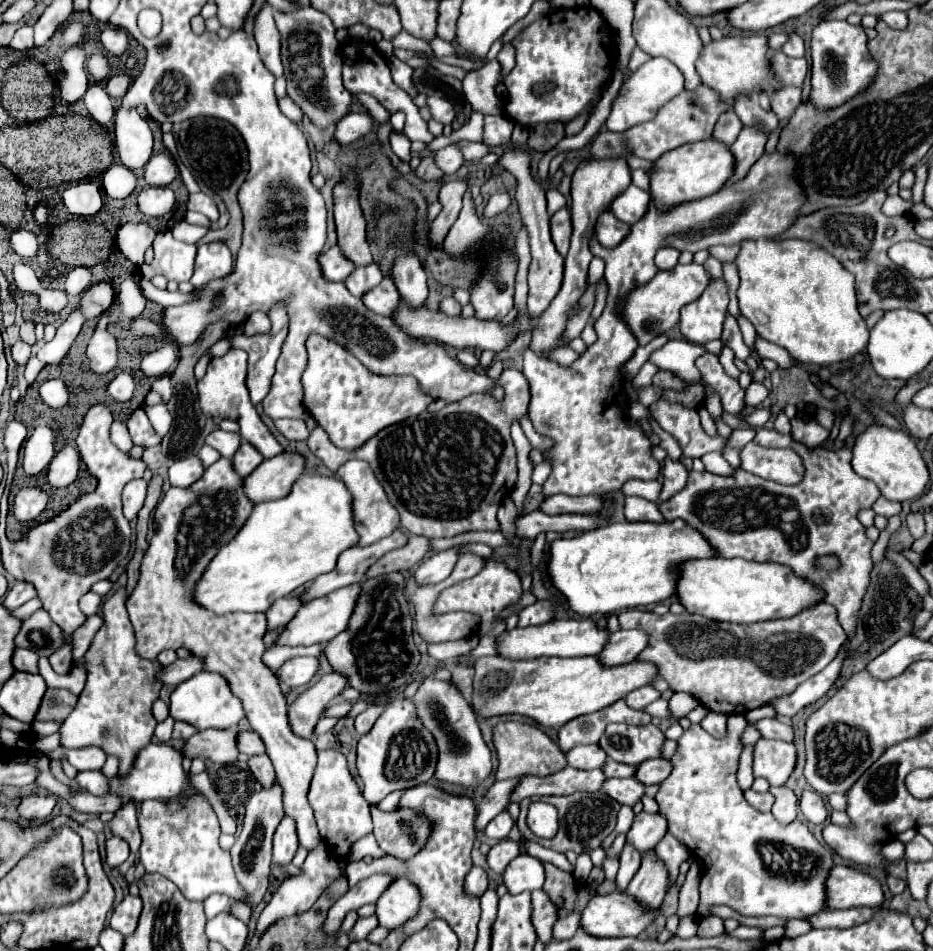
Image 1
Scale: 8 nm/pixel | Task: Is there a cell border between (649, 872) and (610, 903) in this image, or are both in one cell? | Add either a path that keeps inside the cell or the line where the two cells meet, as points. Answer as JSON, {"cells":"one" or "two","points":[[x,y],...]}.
{"cells":"two","points":[[625,891],[626,893],[628,893],[630,897],[633,897],[636,901],[640,901],[642,905],[647,906],[649,910],[656,909]]}

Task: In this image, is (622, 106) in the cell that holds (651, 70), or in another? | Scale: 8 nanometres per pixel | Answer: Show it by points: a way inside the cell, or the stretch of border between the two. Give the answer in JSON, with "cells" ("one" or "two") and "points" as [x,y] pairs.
{"cells":"one","points":[[638,91]]}

